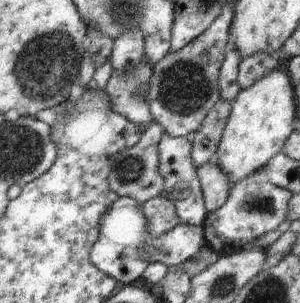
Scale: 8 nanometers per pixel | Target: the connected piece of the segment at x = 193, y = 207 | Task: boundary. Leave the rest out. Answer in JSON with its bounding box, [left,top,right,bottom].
[158,131,208,226]

